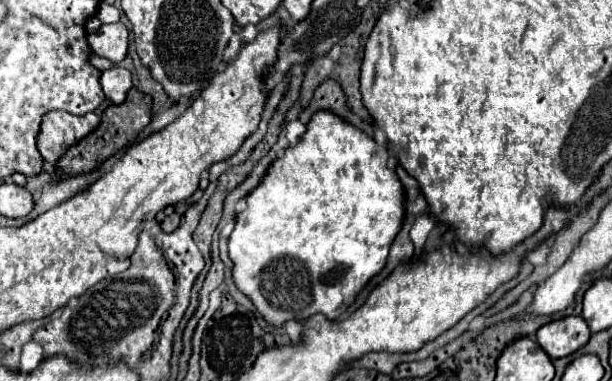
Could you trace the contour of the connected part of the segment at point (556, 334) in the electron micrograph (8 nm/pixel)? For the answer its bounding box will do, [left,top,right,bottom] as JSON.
[536,317,592,359]

